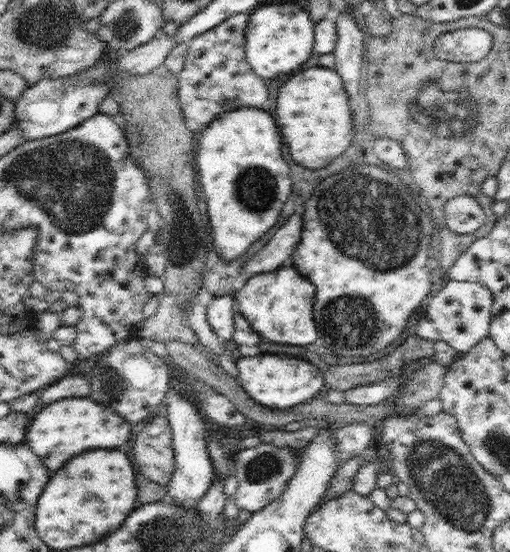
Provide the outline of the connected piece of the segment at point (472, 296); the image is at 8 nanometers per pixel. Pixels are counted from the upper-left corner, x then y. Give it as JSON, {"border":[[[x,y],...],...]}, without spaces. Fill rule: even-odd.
{"border":[[[457,280],[438,282],[432,301],[427,307],[421,308],[422,312],[414,333],[429,341],[444,340],[459,355],[463,355],[488,337],[490,320],[492,320],[492,304],[494,299],[490,289],[479,282]]]}

